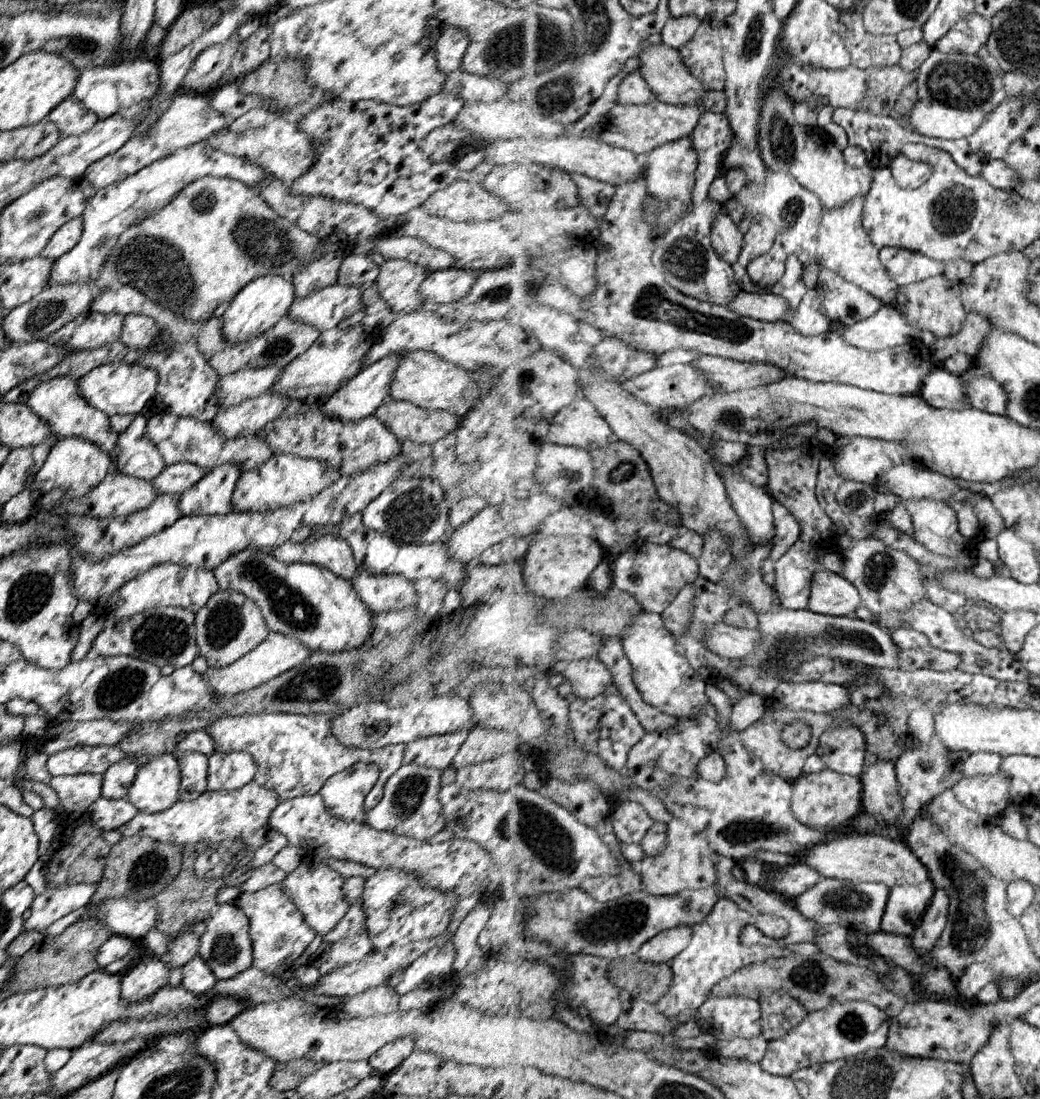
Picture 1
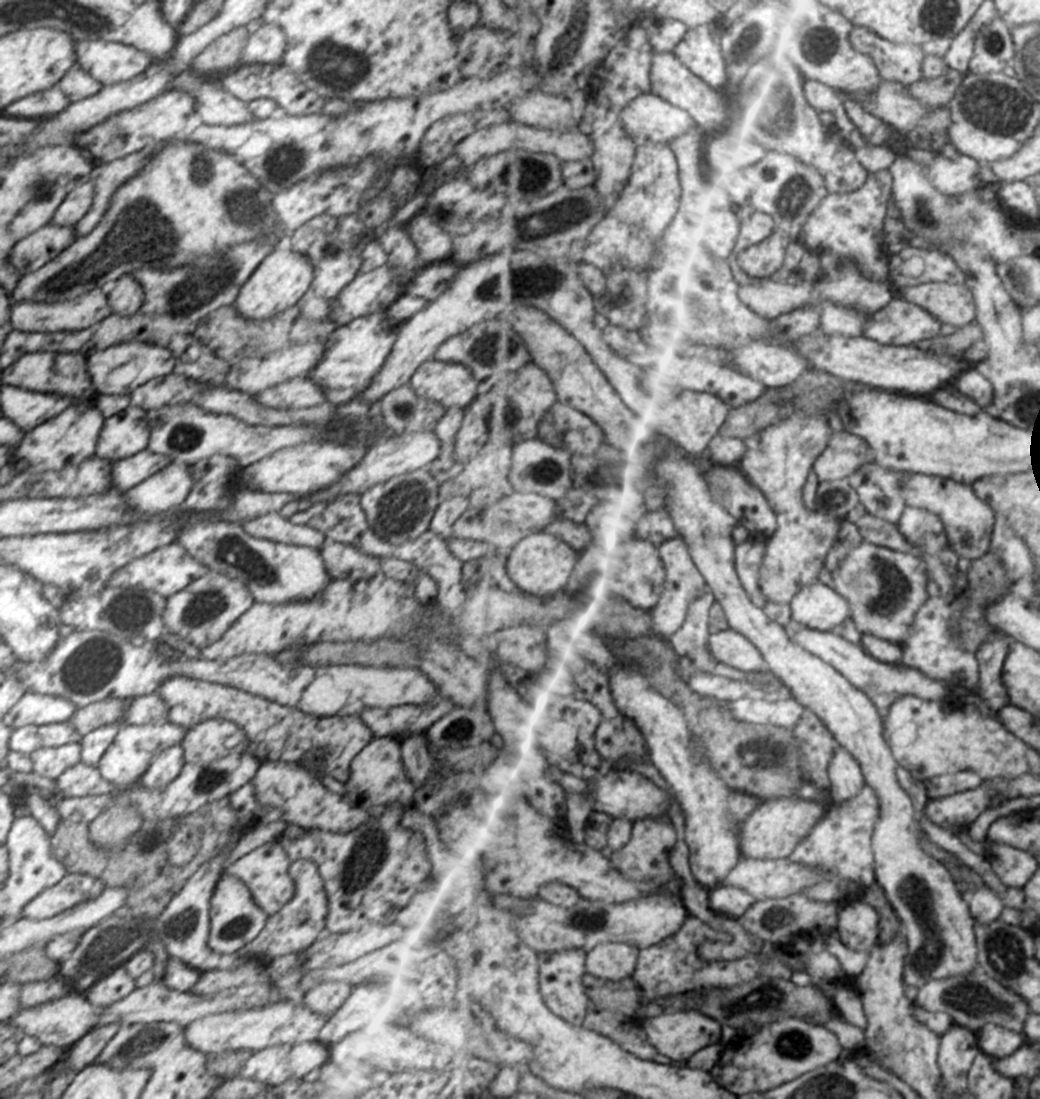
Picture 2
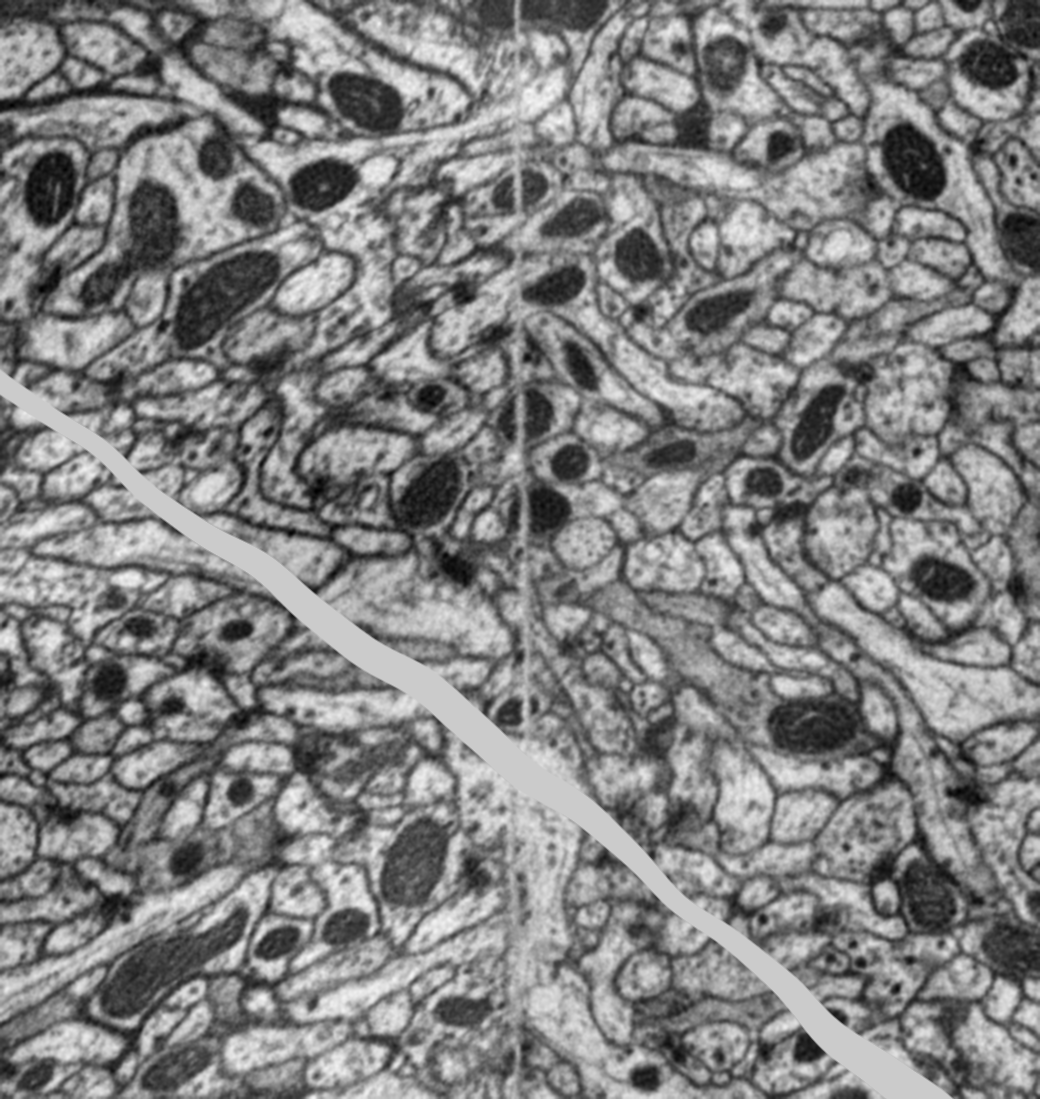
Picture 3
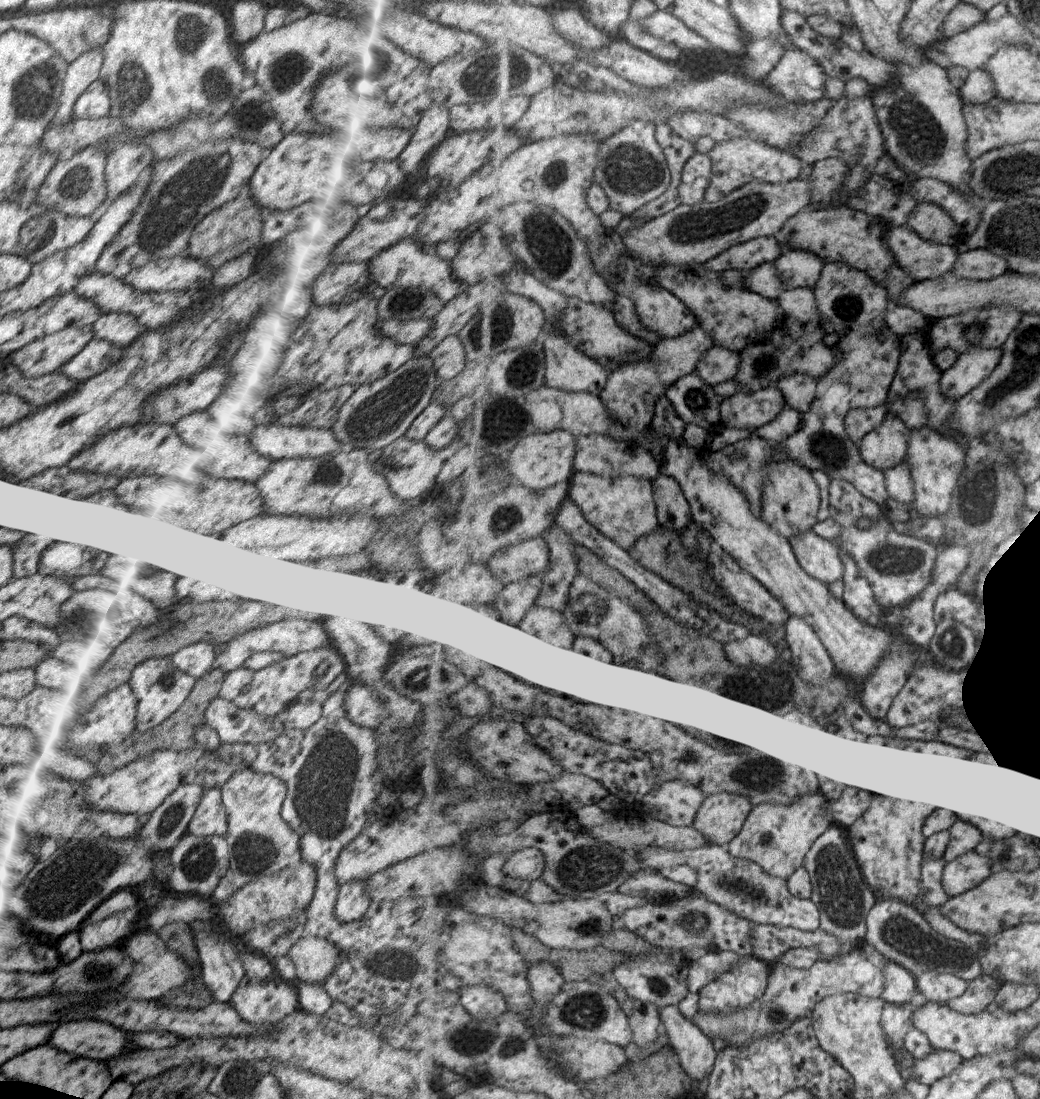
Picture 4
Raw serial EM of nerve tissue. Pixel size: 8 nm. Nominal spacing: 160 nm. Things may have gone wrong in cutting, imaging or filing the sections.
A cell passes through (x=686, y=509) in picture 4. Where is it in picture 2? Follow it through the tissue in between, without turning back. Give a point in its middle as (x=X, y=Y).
(x=685, y=583)

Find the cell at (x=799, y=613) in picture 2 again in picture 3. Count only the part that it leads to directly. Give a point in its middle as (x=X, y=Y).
(x=872, y=586)

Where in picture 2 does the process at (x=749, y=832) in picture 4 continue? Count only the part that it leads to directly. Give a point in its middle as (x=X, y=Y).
(x=842, y=843)

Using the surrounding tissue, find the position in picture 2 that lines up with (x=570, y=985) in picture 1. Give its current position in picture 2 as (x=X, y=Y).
(x=525, y=980)

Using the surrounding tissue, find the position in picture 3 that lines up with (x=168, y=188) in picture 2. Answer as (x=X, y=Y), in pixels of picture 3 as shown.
(x=188, y=195)

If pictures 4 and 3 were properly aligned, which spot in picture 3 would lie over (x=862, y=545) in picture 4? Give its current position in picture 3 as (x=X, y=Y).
(x=933, y=579)

